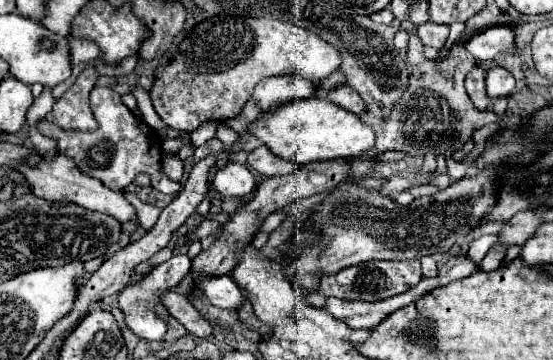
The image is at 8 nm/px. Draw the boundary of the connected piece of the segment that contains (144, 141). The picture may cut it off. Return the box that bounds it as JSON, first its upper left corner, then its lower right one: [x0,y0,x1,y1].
[38,87,180,195]

